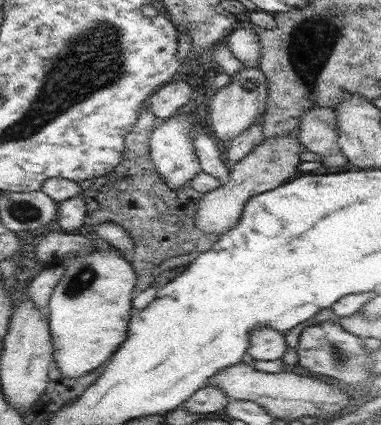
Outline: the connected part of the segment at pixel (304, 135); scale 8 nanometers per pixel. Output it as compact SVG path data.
M329 107L311 108L301 117L301 127L296 136L300 144L318 154L321 167L341 168L349 164L338 143L338 121L336 110Z

